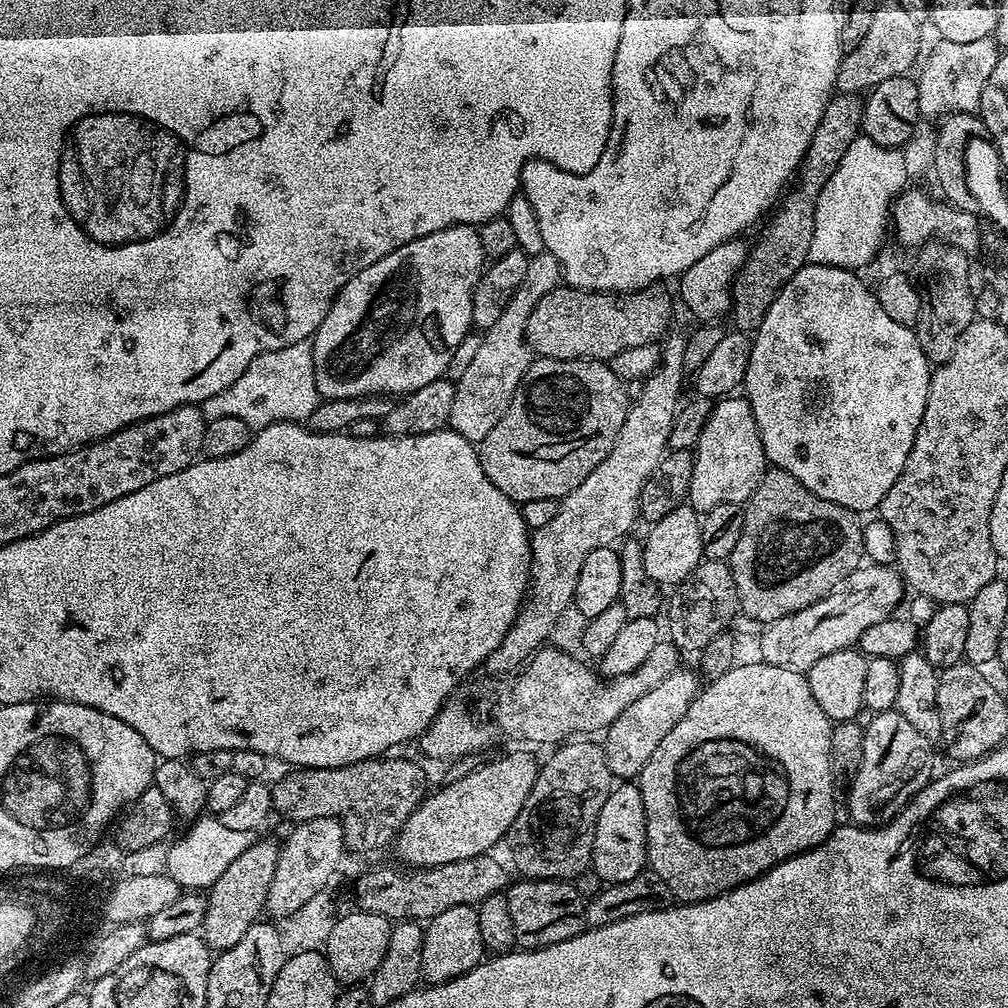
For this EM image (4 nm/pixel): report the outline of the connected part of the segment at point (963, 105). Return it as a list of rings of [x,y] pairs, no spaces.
[[[983,36],[978,42],[950,42],[937,39],[932,53],[923,57],[919,65],[918,110],[925,121],[939,121],[956,112],[975,113],[980,106],[982,86],[986,86],[986,78],[990,78],[994,66],[998,62],[1001,49],[995,39]]]

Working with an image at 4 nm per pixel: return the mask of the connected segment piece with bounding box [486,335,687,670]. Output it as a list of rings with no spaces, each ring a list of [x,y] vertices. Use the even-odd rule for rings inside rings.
[[[683,335],[671,336],[663,341],[660,364],[644,380],[640,395],[631,401],[626,422],[622,422],[620,437],[614,442],[611,454],[593,470],[586,482],[582,482],[582,486],[570,490],[570,494],[559,501],[554,519],[547,526],[531,533],[532,575],[526,599],[498,650],[489,654],[487,667],[516,670],[527,664],[547,641],[544,639],[555,630],[560,615],[575,601],[578,578],[590,550],[623,541],[638,521],[642,486],[669,451],[670,430],[681,399],[680,383],[686,379],[683,368],[686,339]]]

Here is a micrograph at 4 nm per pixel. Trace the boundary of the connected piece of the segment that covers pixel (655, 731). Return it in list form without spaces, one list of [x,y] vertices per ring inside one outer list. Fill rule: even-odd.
[[[677,667],[676,671],[662,678],[658,686],[646,690],[646,694],[638,698],[638,702],[626,706],[626,710],[622,710],[622,714],[618,714],[618,718],[614,718],[612,725],[603,733],[602,747],[613,777],[639,777],[646,762],[650,762],[650,754],[658,750],[658,742],[662,742],[662,738],[666,738],[666,734],[670,734],[670,730],[674,730],[678,722],[682,722],[686,710],[702,687],[701,677],[684,667]]]

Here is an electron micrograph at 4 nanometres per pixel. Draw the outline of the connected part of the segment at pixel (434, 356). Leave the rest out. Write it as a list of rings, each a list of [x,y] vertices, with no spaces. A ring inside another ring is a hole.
[[[455,224],[449,228],[438,230],[434,234],[426,234],[414,242],[406,242],[406,246],[398,246],[386,258],[378,258],[366,270],[354,274],[345,284],[340,287],[336,297],[332,299],[330,310],[326,318],[318,326],[316,335],[311,337],[310,343],[314,354],[314,378],[318,382],[318,390],[321,397],[326,400],[337,400],[338,398],[358,398],[359,396],[369,396],[370,394],[407,394],[426,386],[426,382],[434,382],[445,375],[447,366],[453,350],[462,342],[464,336],[469,334],[472,328],[472,295],[474,286],[478,278],[482,275],[486,267],[486,257],[484,254],[484,243],[479,231],[471,224]]]

